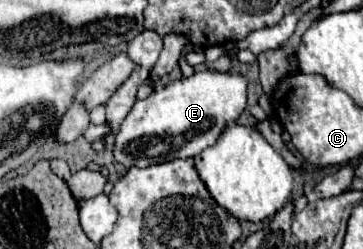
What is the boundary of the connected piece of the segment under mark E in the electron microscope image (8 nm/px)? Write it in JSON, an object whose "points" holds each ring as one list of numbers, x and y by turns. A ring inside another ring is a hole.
{"points":[[203,71,169,83,161,91,135,101,115,135,113,155,125,169,151,167,173,159,195,157,211,147,229,121,237,121,247,107,247,81,239,73]]}

